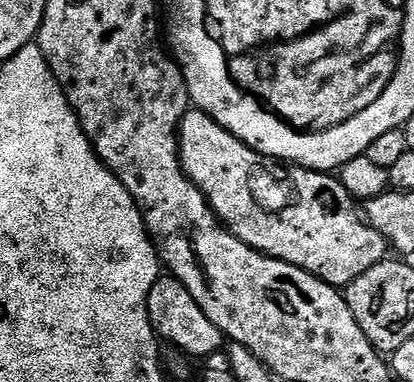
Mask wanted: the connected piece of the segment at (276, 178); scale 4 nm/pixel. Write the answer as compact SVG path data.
M188 110L185 114L185 118L179 127L179 163L182 164L189 179L199 187L201 194L207 199L209 206L214 210L215 215L218 216L227 231L232 232L241 242L245 242L251 248L262 252L263 255L297 266L309 274L313 274L317 279L325 281L326 284L331 284L334 288L346 289L347 285L352 284L357 278L361 278L361 274L365 274L365 270L369 270L380 264L382 260L388 259L389 245L387 239L374 226L367 223L364 213L360 209L359 212L355 209L357 207L356 201L347 193L338 175L315 172L312 168L303 168L299 164L274 160L271 156L263 156L259 152L253 151L245 142L241 142L241 138L229 134L229 130L225 130L225 126L218 124L209 114L198 110Z

